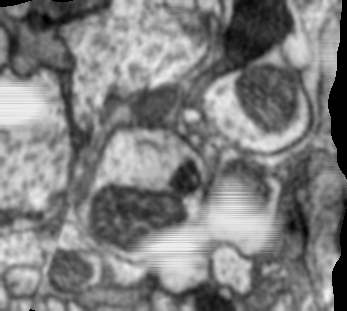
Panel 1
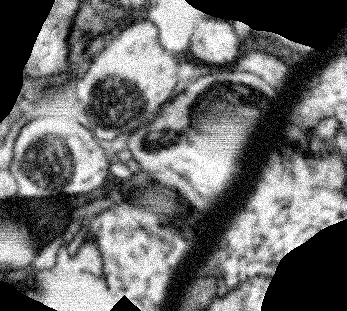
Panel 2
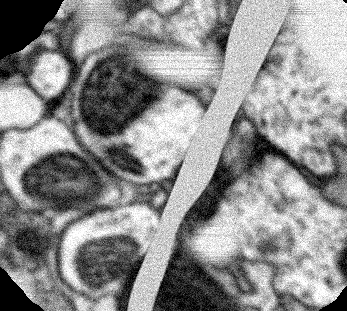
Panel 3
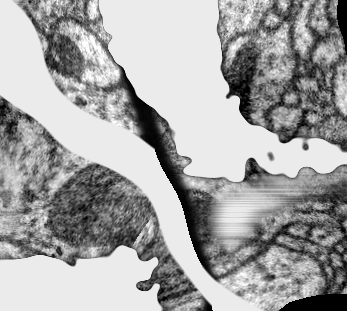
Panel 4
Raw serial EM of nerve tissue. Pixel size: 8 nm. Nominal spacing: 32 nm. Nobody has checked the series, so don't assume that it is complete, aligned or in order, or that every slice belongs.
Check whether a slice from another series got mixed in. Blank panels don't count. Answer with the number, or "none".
4

